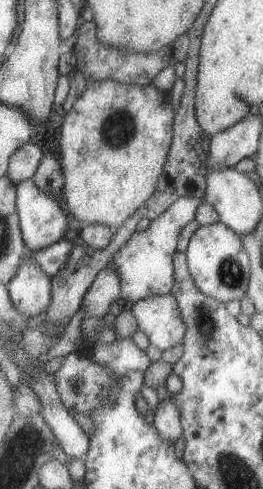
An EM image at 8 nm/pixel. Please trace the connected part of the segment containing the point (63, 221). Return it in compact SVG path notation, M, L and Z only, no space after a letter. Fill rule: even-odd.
M32 178L17 184L16 193L19 224L28 251L35 252L44 249L65 238L66 231L68 231L68 217L66 217L66 213L60 206L60 200L51 198L47 193L40 191Z

